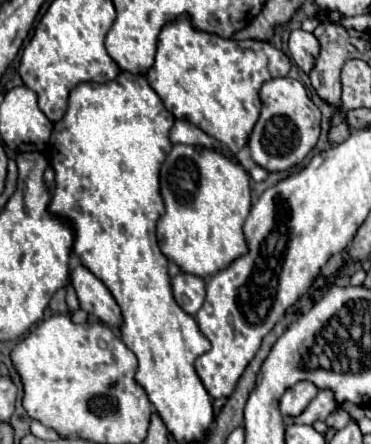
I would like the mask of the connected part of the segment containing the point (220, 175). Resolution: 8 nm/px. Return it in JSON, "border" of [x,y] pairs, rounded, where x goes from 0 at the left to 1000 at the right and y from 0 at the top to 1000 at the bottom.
{"border":[[[469,327],[431,381],[431,439],[442,448],[447,480],[426,493],[426,556],[431,565],[480,597],[485,615],[566,624],[615,592],[647,583],[668,570],[668,543],[658,538],[658,493],[674,475],[674,399],[663,381],[642,367],[625,367],[615,354],[571,340],[512,327]]]}

